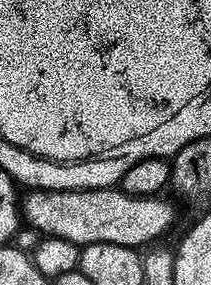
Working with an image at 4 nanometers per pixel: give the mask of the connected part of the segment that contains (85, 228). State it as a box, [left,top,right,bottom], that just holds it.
[22,186,176,249]

